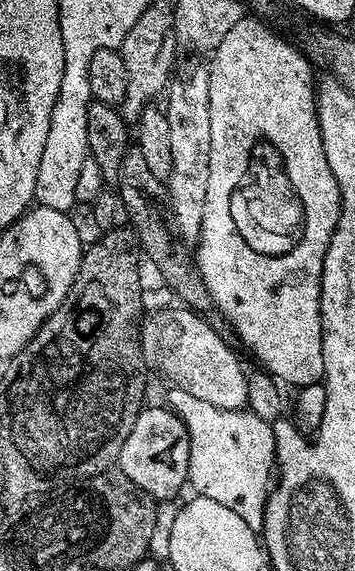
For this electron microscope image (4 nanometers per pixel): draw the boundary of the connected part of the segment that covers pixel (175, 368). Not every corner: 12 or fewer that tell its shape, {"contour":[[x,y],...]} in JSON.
{"contour":[[189,307],[147,312],[142,358],[221,409],[247,408],[248,373]]}

